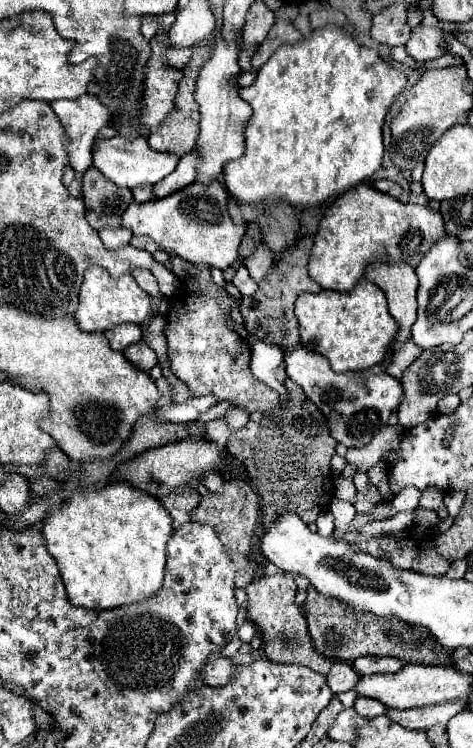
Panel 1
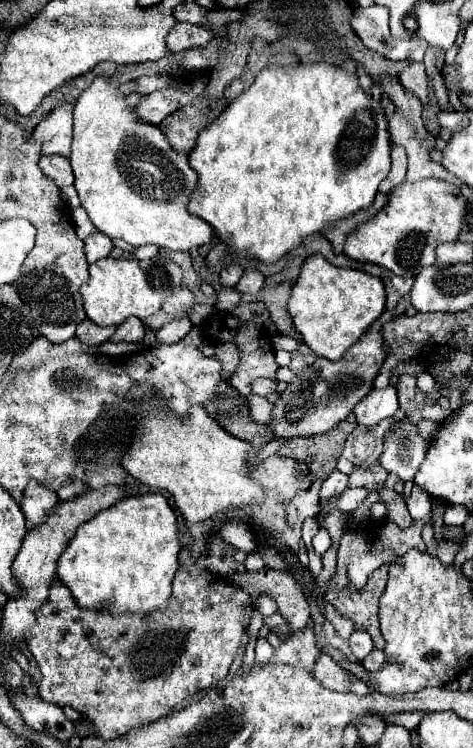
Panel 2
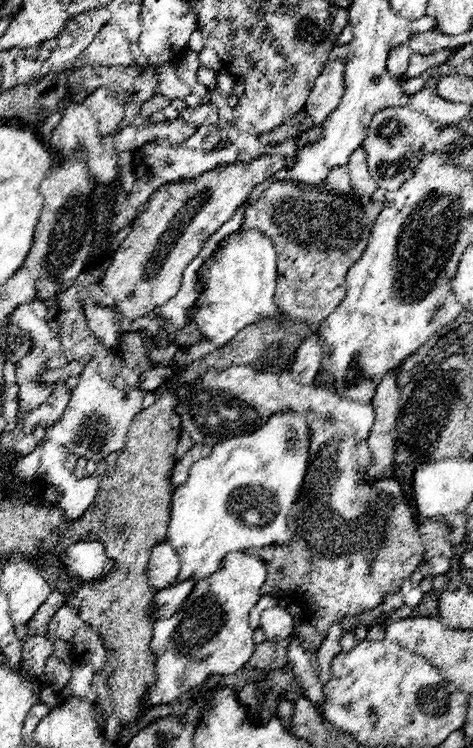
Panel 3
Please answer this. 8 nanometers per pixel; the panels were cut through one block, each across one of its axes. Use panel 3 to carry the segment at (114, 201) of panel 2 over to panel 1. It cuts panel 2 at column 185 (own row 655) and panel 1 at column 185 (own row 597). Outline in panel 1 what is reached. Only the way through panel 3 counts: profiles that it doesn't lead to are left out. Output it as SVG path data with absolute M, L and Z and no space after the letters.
M216 180L216 182L212 182L210 186L202 186L200 182L194 182L194 184L190 184L190 186L186 186L184 190L178 190L176 194L172 194L170 198L162 198L162 200L152 200L152 202L144 202L144 204L138 204L138 202L132 202L130 206L128 206L128 210L126 210L126 214L122 216L122 226L124 228L130 228L132 230L132 238L134 236L146 236L146 238L152 238L156 244L160 244L162 246L162 250L156 251L164 251L174 250L176 252L176 256L180 256L180 258L184 258L186 262L192 262L192 264L208 264L208 266L212 266L212 268L218 268L218 270L226 270L226 268L230 268L236 260L238 260L238 246L240 246L240 242L242 242L242 236L244 236L244 232L246 232L246 224L242 222L242 224L236 224L232 218L230 218L230 214L228 214L228 208L226 208L226 198L228 198L228 194L226 194L226 190L222 188L222 184Z

